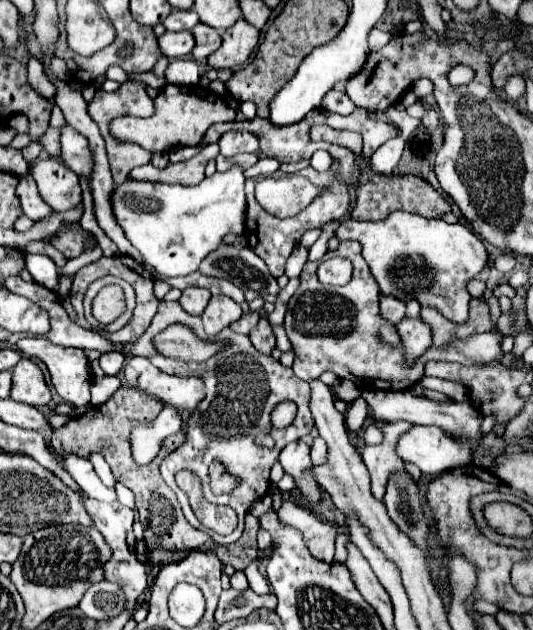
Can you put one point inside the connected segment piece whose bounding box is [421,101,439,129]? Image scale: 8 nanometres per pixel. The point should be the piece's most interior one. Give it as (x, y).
(431, 120)

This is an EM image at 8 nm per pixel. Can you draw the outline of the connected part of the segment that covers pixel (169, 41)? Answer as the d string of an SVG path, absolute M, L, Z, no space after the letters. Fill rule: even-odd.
M167 31L165 35L159 37L159 47L161 47L161 53L167 55L169 59L179 59L179 57L191 55L195 47L195 39L191 31L179 31L179 33Z

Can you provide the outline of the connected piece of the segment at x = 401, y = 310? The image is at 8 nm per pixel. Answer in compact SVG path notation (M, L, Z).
M381 295L379 313L385 321L389 321L391 325L397 325L399 321L405 319L405 305L401 301L395 301L395 297L383 297Z

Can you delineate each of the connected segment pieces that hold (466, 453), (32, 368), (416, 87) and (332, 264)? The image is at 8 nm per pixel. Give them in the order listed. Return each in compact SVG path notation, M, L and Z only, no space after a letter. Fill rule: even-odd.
M413 427L397 443L397 455L403 461L415 463L423 473L433 473L433 475L441 475L441 473L445 473L449 469L463 467L463 465L471 463L471 453L473 451L471 451L471 443L469 441L459 441L459 439L451 437L441 427Z
M23 357L15 365L11 399L19 401L19 403L33 405L33 407L43 407L51 401L51 391L49 391L45 377L35 361Z
M419 79L419 81L415 81L413 83L413 89L411 89L419 99L423 99L423 97L427 97L427 95L431 95L433 93L433 83L429 81L429 79Z
M333 257L333 259L327 259L319 265L317 279L323 285L347 285L351 271L353 271L353 265L349 263L349 259Z

